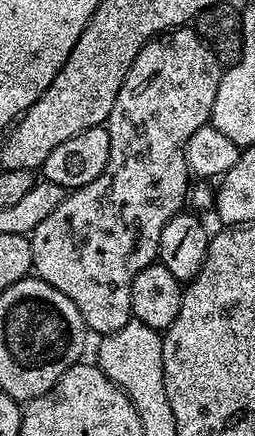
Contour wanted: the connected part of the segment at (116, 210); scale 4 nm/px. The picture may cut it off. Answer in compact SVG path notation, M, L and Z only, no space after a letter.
M192 27L171 28L168 32L162 32L160 36L155 36L146 42L139 50L135 62L131 62L131 70L127 70L127 78L123 78L123 86L119 86L115 106L111 106L111 114L107 121L111 138L111 154L107 158L107 166L103 166L103 174L99 174L99 178L95 178L95 182L87 182L87 186L72 189L66 195L65 200L59 202L59 206L55 206L55 210L51 210L51 214L47 214L47 218L43 218L43 222L39 222L39 226L35 226L35 230L31 233L29 245L33 251L33 272L37 279L55 286L55 290L59 290L59 294L67 294L67 298L71 298L71 302L75 302L75 307L78 308L79 314L83 314L83 322L90 333L115 333L121 327L127 326L131 320L133 315L131 282L135 282L135 274L139 274L139 270L143 270L158 259L159 238L163 234L163 226L167 222L171 222L171 218L186 207L187 197L191 191L191 173L187 166L185 147L191 134L195 134L195 130L210 123L222 71L223 67L217 60L216 54Z

